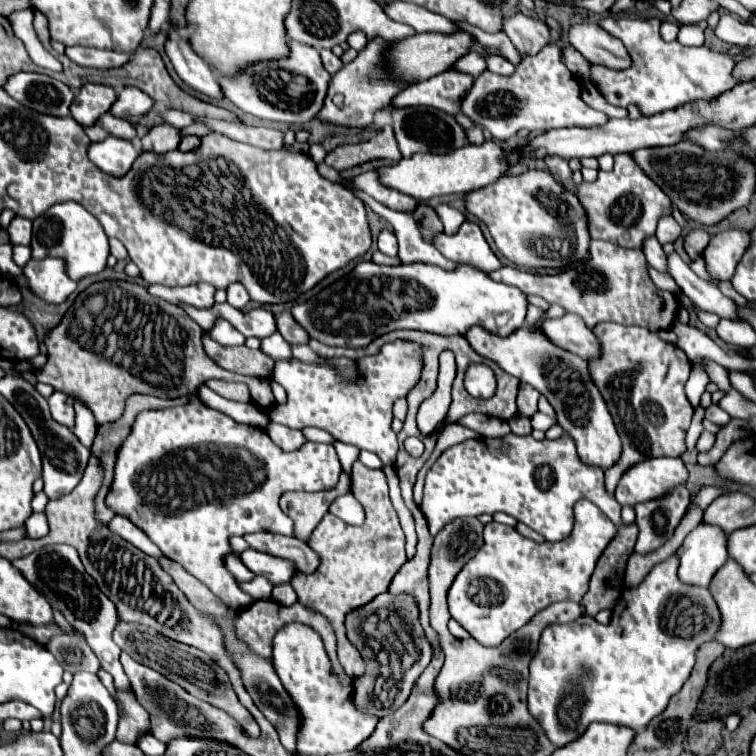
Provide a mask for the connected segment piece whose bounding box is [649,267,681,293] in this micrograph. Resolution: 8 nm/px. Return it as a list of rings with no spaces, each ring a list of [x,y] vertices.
[[[649,267],[649,275],[657,288],[667,290],[672,293],[677,293],[675,291],[681,292],[679,287],[677,288],[676,282],[673,280],[673,278],[671,278],[668,273],[660,273],[654,268]]]

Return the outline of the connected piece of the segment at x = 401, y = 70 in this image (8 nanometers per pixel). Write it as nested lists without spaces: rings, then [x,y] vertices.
[[[453,32],[451,36],[441,34],[413,34],[401,42],[395,42],[387,54],[391,58],[389,68],[397,78],[403,78],[407,82],[419,82],[427,80],[431,76],[437,76],[449,68],[455,66],[455,60],[465,56],[471,50],[471,40],[475,40],[469,32]]]

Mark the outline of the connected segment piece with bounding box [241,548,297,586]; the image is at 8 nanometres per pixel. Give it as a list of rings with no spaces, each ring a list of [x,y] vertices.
[[[253,548],[245,550],[241,554],[243,564],[253,572],[253,574],[261,574],[265,578],[269,578],[275,586],[283,584],[283,582],[291,582],[291,576],[297,574],[295,562],[293,560],[285,560],[285,558],[277,558],[265,552],[257,552]]]

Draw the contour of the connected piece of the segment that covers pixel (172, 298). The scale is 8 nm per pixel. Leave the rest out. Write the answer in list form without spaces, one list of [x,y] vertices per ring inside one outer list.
[[[193,284],[185,288],[167,288],[167,286],[147,286],[147,292],[151,296],[157,296],[161,300],[167,300],[169,304],[191,304],[195,308],[211,308],[215,304],[213,294],[215,288],[209,284]]]

